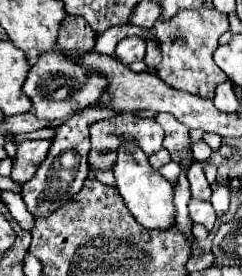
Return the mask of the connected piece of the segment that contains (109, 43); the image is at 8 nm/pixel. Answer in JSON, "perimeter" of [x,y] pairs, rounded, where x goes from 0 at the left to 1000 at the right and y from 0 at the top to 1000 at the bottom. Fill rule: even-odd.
{"perimeter":[[[512,87],[512,94],[471,94],[455,101],[446,116],[397,130],[397,188],[430,188],[430,196],[455,196],[479,210],[479,159],[521,138],[521,130],[562,127],[591,141],[620,138],[640,141],[640,109],[636,101],[591,112],[583,101],[562,101],[562,94],[537,94],[537,87]]]}

